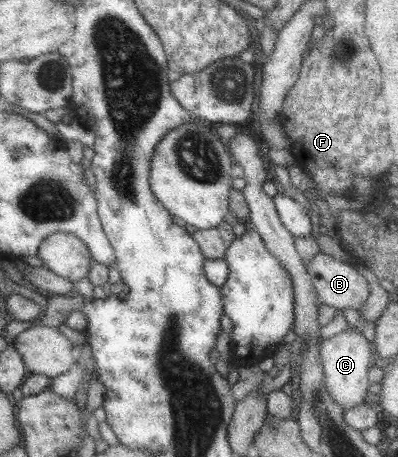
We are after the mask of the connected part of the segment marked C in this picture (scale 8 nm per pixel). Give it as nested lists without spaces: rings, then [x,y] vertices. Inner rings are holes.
[[[346,330],[340,334],[321,340],[319,346],[320,362],[322,363],[324,385],[328,395],[342,410],[358,406],[364,400],[367,389],[367,370],[372,363],[372,344],[356,330]]]

